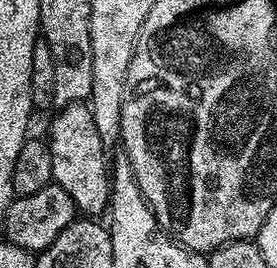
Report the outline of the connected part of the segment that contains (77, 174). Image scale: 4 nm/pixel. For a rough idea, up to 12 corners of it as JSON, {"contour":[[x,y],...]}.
{"contour":[[90,105],[54,111],[54,185],[76,211],[111,200],[108,151]]}

